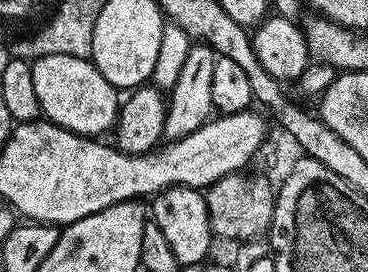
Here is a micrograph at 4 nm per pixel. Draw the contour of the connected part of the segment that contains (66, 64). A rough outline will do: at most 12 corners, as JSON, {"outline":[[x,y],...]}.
{"outline":[[41,56],[29,77],[46,121],[114,127],[120,91],[90,58]]}

